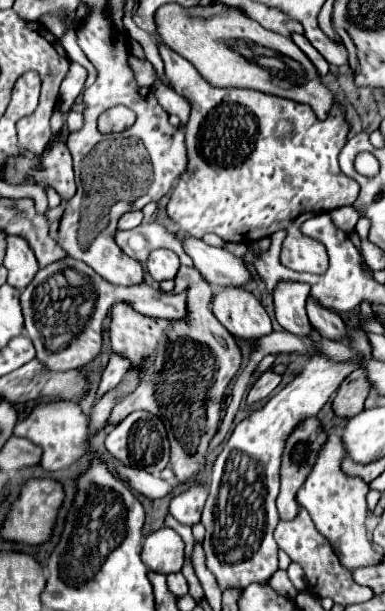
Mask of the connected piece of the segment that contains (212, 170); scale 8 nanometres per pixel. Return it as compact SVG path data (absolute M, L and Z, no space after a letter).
M163 43L157 47L171 87L191 105L191 117L185 125L189 167L177 187L173 187L171 201L167 205L167 213L177 223L179 231L187 235L215 233L223 241L253 243L273 235L279 229L295 231L313 215L355 203L359 195L357 181L345 177L337 163L337 153L341 153L349 133L349 123L345 121L345 113L339 105L333 107L333 113L325 121L319 121L313 109L283 97L273 97L253 89L213 87L171 47L165 47Z

